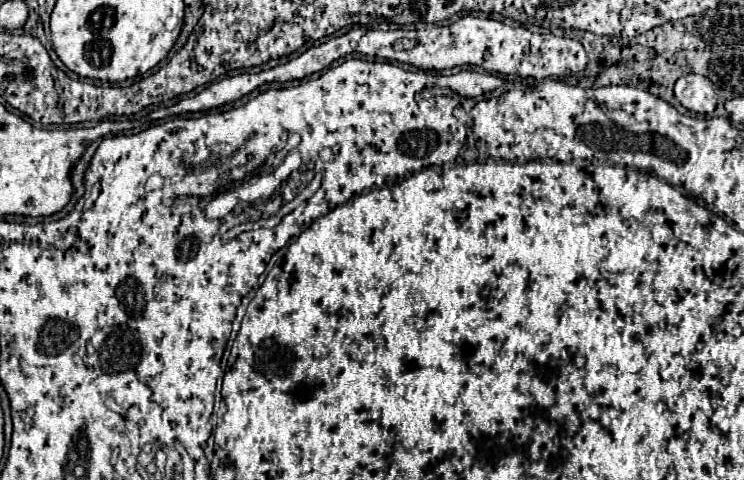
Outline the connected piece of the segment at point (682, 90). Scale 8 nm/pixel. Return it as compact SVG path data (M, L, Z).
M690 73L690 75L680 77L676 81L674 95L688 111L698 113L698 115L708 115L716 109L714 85L704 75Z

